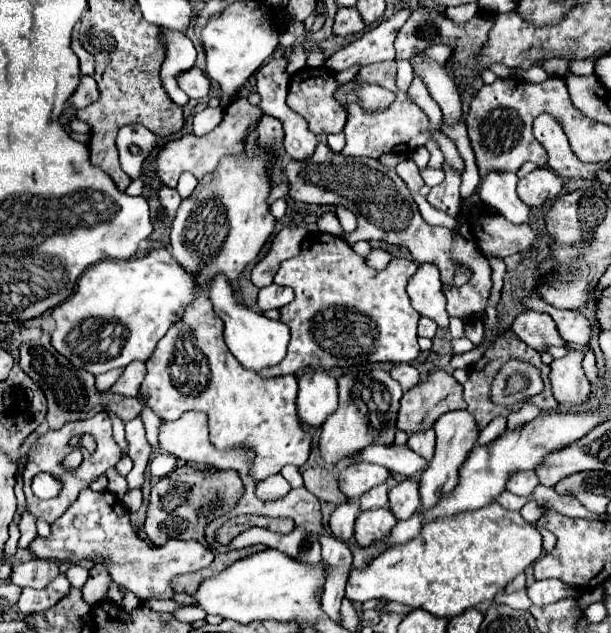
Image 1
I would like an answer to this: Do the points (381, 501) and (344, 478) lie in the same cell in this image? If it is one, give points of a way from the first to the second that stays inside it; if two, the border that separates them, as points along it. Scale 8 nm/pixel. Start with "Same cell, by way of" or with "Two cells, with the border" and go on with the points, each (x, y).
Two cells, with the border (358, 500), (361, 498), (361, 495), (369, 491), (369, 489), (372, 489), (373, 487), (380, 485), (382, 482), (389, 482)

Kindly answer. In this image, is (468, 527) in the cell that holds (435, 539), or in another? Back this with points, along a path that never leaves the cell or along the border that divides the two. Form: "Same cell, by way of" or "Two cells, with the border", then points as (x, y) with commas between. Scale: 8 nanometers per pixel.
Same cell, by way of (438, 538)

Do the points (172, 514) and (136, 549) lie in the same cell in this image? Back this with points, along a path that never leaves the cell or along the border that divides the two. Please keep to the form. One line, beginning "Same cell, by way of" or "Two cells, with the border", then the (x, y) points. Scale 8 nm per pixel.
Two cells, with the border (148, 542), (152, 546), (163, 546), (167, 541), (170, 541), (171, 539), (180, 539), (195, 540), (207, 544)

